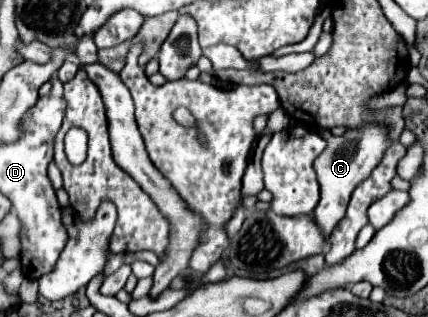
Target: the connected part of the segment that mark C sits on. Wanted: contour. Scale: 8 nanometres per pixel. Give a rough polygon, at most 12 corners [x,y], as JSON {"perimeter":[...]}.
{"perimeter":[[382,125],[328,137],[314,161],[326,239],[342,221],[354,187],[382,159]]}

